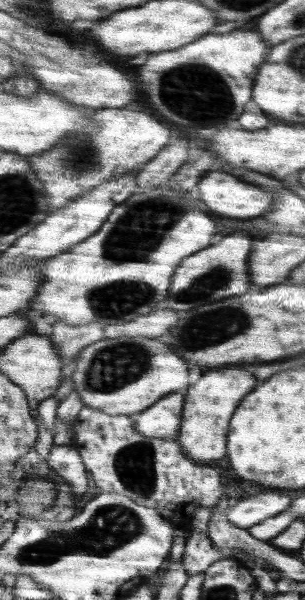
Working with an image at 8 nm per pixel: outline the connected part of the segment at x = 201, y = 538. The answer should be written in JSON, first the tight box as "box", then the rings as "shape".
{"box":[181,529,232,578],"shape":[[[189,529],[189,537],[187,537],[181,559],[183,567],[187,571],[187,578],[205,572],[214,562],[229,557],[232,556],[225,555],[213,545],[207,533],[199,533]]]}

